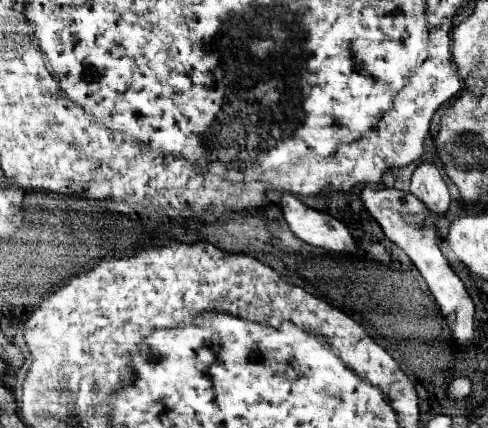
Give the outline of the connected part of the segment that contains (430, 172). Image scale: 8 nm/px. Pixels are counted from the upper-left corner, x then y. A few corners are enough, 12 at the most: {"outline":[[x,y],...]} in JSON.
{"outline":[[436,163],[414,169],[410,193],[446,215],[448,185]]}

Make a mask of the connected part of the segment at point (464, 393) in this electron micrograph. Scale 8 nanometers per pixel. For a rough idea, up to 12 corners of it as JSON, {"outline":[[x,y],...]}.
{"outline":[[456,375],[450,379],[446,395],[462,401],[472,393],[472,381]]}

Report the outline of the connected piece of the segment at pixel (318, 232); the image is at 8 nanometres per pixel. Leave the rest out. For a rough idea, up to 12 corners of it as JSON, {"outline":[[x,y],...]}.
{"outline":[[282,195],[292,233],[328,253],[354,253],[348,227],[326,211]]}

